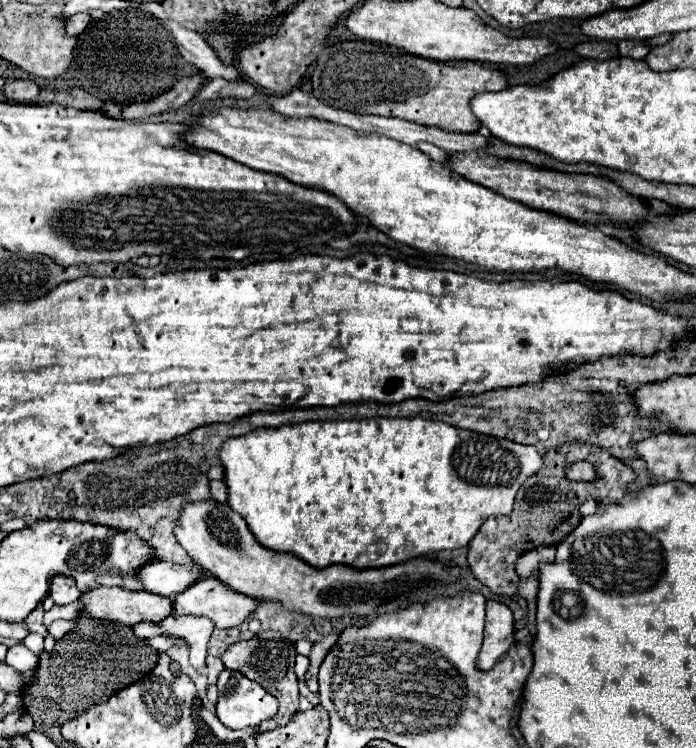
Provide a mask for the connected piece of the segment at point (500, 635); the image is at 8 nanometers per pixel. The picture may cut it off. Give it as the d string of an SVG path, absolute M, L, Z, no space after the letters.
M488 600L484 646L478 656L478 668L492 670L514 646L514 616L502 602Z

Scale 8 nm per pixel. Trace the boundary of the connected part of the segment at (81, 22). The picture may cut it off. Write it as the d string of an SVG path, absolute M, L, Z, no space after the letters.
M86 12L74 14L74 16L66 18L66 34L68 34L68 36L78 36L78 34L82 34L84 28L90 24L90 20L92 20L92 18L90 18Z

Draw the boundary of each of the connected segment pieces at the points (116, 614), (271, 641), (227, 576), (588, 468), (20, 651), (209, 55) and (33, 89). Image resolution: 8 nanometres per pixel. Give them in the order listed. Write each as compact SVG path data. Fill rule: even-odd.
M98 586L88 592L82 592L78 602L82 604L78 610L78 618L94 618L94 620L110 620L110 622L120 622L120 624L136 624L136 622L162 622L166 616L170 616L170 598L158 596L158 594L148 594L148 592L132 592L126 588L108 588L108 586Z
M254 636L246 642L236 642L232 644L224 656L222 662L226 668L230 670L238 670L242 672L246 678L258 682L264 690L272 692L278 702L278 716L274 716L274 720L268 720L266 724L260 724L260 732L264 730L274 730L276 726L284 726L296 712L298 712L298 680L296 680L296 672L294 672L294 664L296 664L296 646L294 642L286 640L286 638L262 638L262 636Z
M214 500L202 504L186 504L174 534L198 566L202 566L214 578L222 580L234 592L256 600L282 604L292 612L326 620L342 616L368 616L380 604L386 604L392 598L406 596L430 584L456 584L462 580L462 568L458 564L444 564L440 560L428 558L414 558L404 564L378 570L358 570L344 564L332 564L330 568L322 570L312 568L292 554L280 554L262 548L248 530L244 518L232 512L228 504L218 504Z
M572 464L566 471L569 480L592 480L594 478L594 468L592 464Z
M16 644L16 646L8 648L6 664L12 666L12 668L16 668L18 672L26 672L26 670L30 670L36 662L38 662L38 656L34 656L26 646Z
M146 4L146 6L140 6L140 8L152 12L164 24L168 24L168 28L174 34L176 46L178 46L180 54L184 56L184 60L198 66L204 76L208 76L208 78L226 78L226 80L240 80L242 78L242 74L236 66L228 66L220 60L220 56L210 48L210 44L204 40L204 36L200 36L198 32L192 32L192 30L186 30L186 28L174 24L172 20L168 20L166 14L162 12L160 4Z
M16 78L12 82L6 82L2 92L8 96L8 100L14 100L14 102L32 102L40 94L40 88L32 80Z

